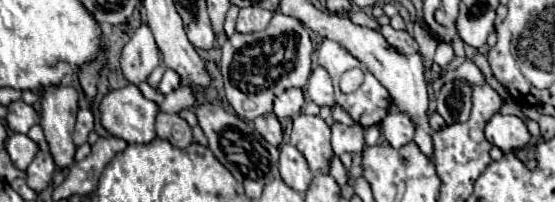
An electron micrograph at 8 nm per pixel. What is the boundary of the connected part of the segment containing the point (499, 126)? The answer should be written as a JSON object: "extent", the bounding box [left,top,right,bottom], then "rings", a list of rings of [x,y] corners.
{"extent":[486,114,530,152],"rings":[[[494,114],[492,120],[486,124],[486,138],[500,150],[510,152],[524,148],[530,142],[530,132],[518,116]]]}

